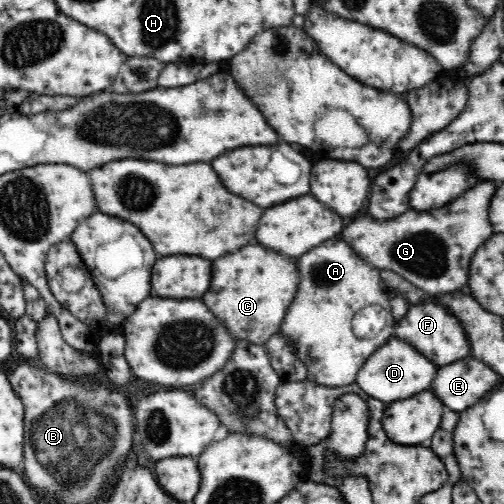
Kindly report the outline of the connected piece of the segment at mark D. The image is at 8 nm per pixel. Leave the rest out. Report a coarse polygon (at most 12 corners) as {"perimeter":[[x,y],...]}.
{"perimeter":[[393,334],[355,382],[386,404],[430,388],[438,366]]}

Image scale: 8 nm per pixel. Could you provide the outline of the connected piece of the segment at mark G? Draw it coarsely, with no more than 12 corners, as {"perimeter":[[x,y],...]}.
{"perimeter":[[478,184],[458,200],[340,238],[425,294],[465,290],[494,234]]}

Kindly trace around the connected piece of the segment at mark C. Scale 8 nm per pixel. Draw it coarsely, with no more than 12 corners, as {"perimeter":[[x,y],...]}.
{"perimeter":[[264,246],[212,262],[204,302],[237,340],[280,332],[300,272]]}

